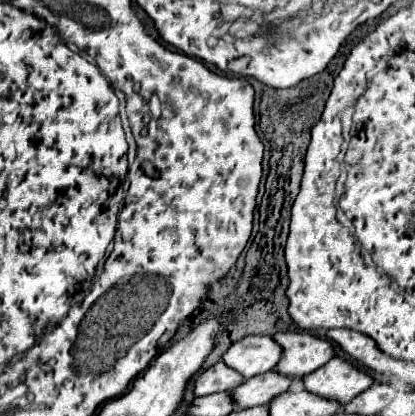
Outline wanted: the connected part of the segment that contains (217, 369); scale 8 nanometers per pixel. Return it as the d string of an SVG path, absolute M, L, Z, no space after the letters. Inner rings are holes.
M217 362L195 378L193 394L195 396L207 396L207 394L213 394L213 392L225 392L225 390L239 386L241 382L243 382L241 374L227 368L223 362Z

